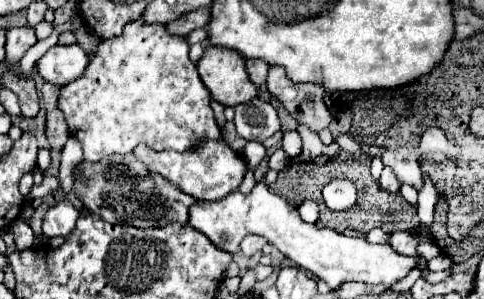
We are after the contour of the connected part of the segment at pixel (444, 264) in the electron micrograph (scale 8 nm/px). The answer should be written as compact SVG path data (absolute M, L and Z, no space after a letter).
M442 253L440 254L440 256L437 256L436 258L430 260L427 263L427 267L430 271L436 272L448 270L452 267L453 264L454 261L450 257Z

